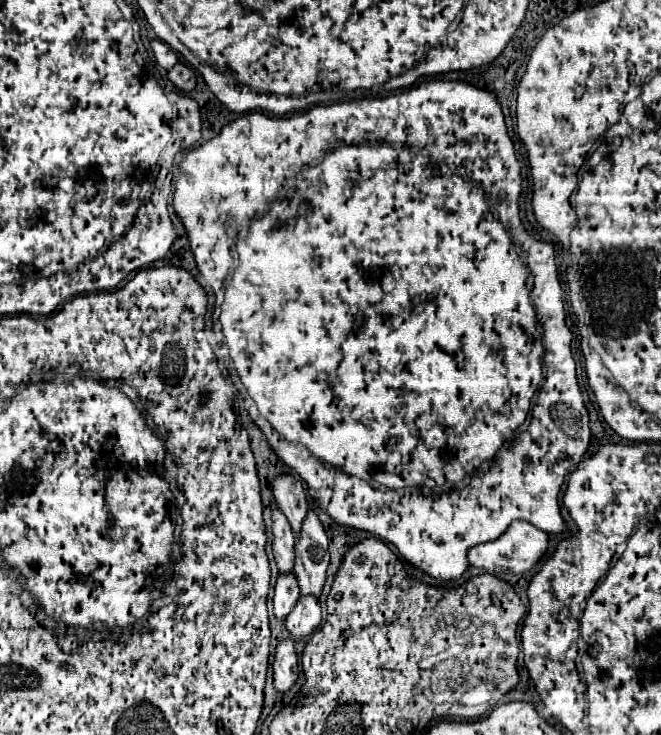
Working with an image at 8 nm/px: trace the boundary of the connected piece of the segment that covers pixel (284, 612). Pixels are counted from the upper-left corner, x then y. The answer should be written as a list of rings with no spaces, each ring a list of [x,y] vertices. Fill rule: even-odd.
[[[293,573],[279,575],[273,593],[273,613],[279,621],[287,619],[287,615],[293,611],[293,605],[297,605],[297,597],[299,597],[299,585]]]

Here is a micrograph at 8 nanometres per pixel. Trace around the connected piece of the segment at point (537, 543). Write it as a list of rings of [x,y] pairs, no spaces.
[[[515,521],[515,525],[509,527],[497,541],[469,549],[469,563],[487,573],[493,573],[495,569],[507,569],[511,573],[525,573],[539,563],[547,547],[549,547],[549,535],[545,531],[537,529],[535,525],[529,525],[527,521]]]

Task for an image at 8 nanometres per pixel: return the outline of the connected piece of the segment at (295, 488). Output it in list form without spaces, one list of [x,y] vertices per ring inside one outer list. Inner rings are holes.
[[[277,475],[275,483],[273,483],[273,495],[275,495],[277,507],[289,519],[289,525],[291,525],[295,537],[299,537],[301,525],[309,511],[303,483],[299,479],[295,479],[293,475]]]

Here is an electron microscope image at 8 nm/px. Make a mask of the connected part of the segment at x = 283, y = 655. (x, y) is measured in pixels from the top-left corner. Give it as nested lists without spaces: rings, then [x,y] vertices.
[[[285,639],[277,645],[277,653],[273,661],[273,679],[275,679],[275,691],[279,695],[287,693],[299,679],[297,653],[291,639]]]

